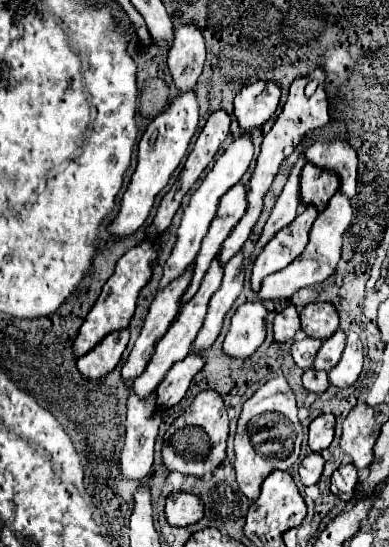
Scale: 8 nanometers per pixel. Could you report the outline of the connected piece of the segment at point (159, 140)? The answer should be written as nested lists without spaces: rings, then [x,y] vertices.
[[[187,92],[173,98],[167,110],[161,112],[157,118],[153,118],[153,122],[147,126],[143,138],[139,140],[137,168],[131,176],[127,192],[123,194],[117,216],[109,224],[109,234],[113,238],[125,238],[125,236],[135,234],[141,228],[141,224],[147,220],[153,208],[155,196],[167,186],[171,174],[175,172],[175,168],[181,164],[183,156],[187,154],[189,142],[197,130],[197,120],[199,120],[199,104],[195,100],[195,92]]]

